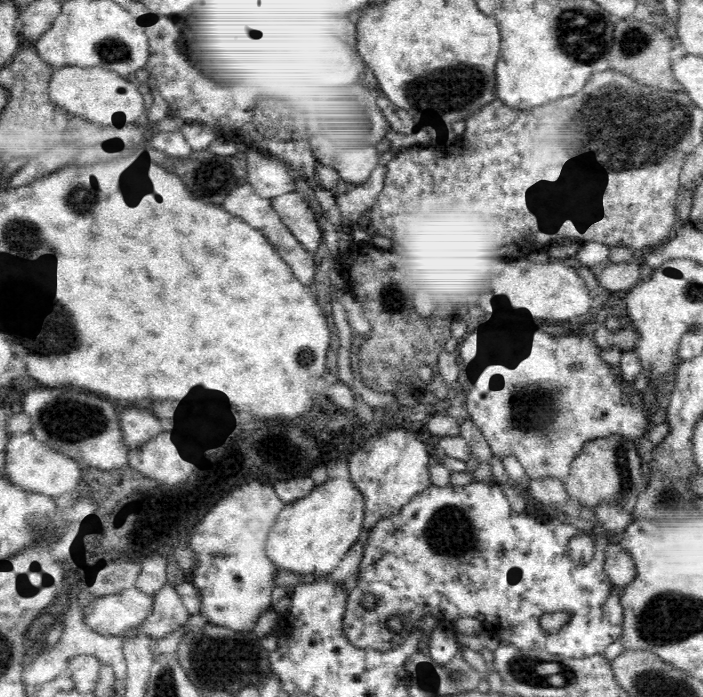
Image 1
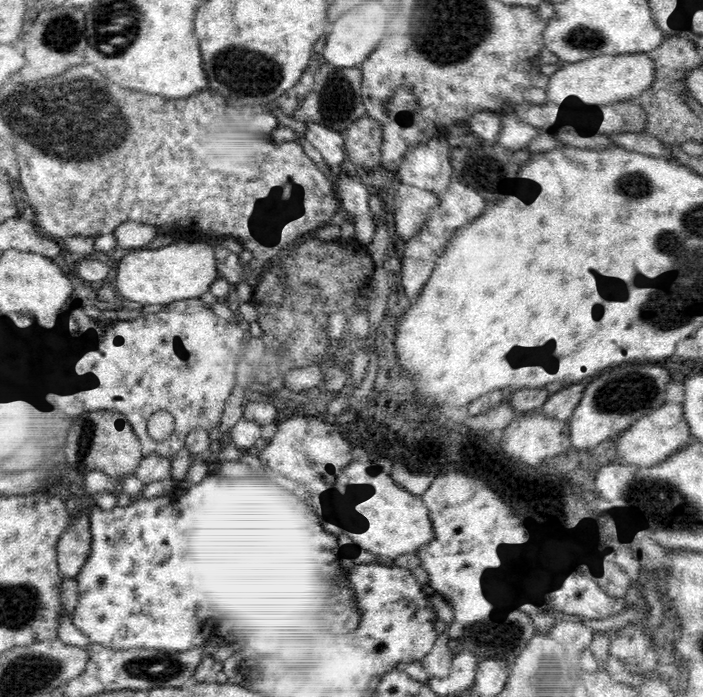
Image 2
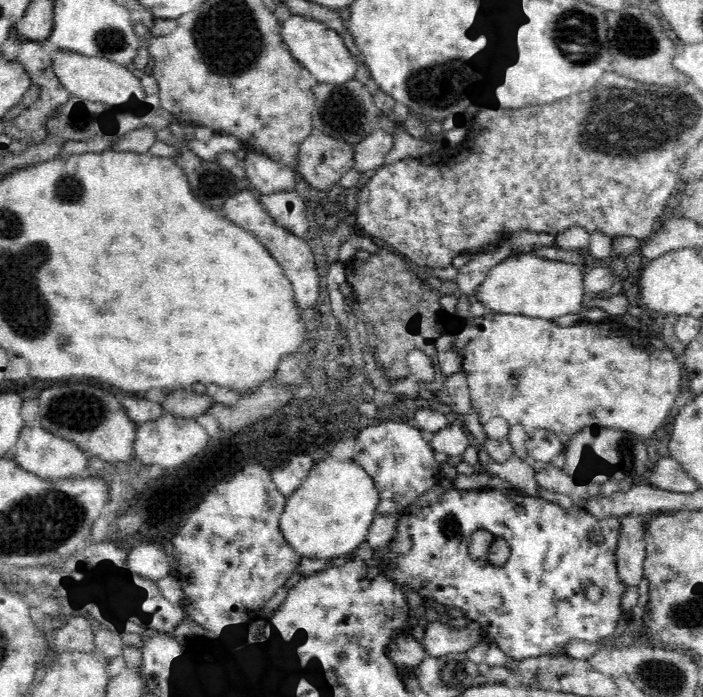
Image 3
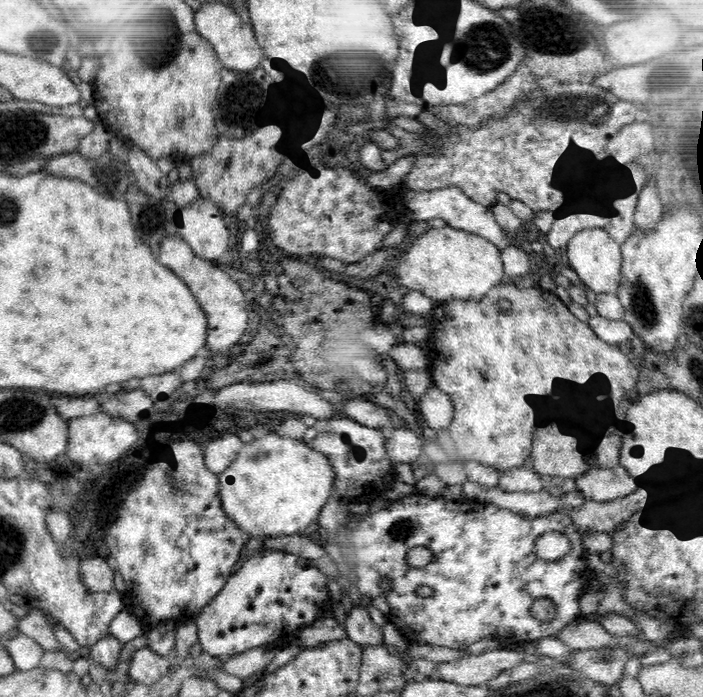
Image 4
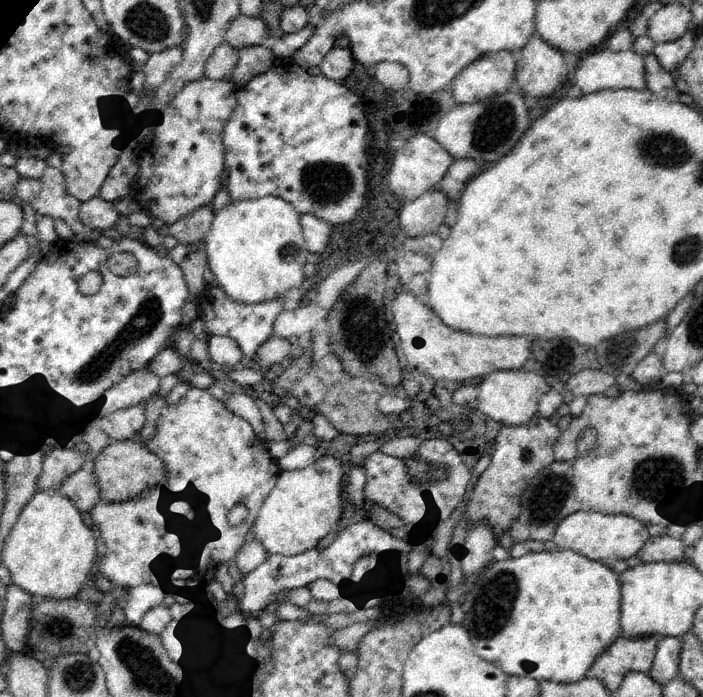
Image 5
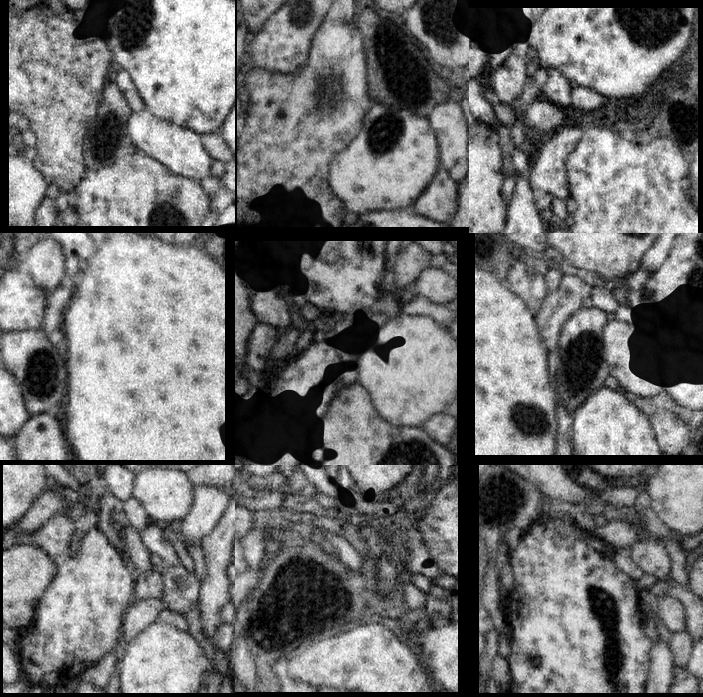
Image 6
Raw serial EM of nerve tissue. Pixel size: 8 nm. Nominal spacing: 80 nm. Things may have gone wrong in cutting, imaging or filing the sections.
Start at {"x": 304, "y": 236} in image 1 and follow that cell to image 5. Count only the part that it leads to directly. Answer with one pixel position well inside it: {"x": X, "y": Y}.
{"x": 507, "y": 398}

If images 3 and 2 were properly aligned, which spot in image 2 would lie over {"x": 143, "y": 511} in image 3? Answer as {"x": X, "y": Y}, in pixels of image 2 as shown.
{"x": 559, "y": 497}

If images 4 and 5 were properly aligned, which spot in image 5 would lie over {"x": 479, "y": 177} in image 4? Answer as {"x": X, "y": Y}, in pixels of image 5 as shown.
{"x": 331, "y": 605}

